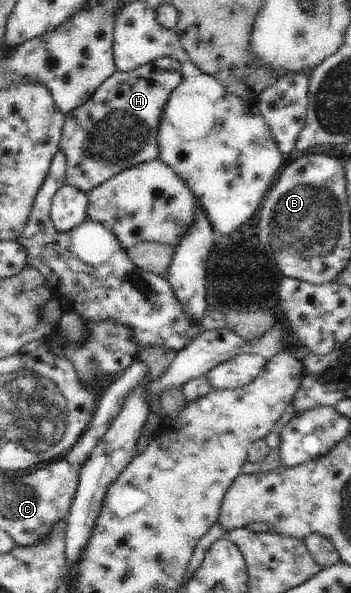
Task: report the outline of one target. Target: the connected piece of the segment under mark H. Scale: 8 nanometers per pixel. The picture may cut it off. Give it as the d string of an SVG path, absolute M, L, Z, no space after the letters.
M171 57L158 58L129 72L116 70L99 88L96 88L93 96L84 105L66 114L59 145L68 160L66 184L88 194L118 172L143 161L157 159L158 128L161 117L172 90L179 86L181 79L181 63Z

